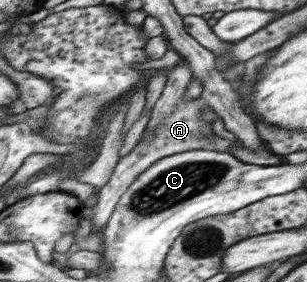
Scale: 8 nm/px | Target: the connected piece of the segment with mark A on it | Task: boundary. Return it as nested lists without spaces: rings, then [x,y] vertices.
[[[179,61],[177,65],[168,69],[164,88],[154,105],[152,105],[149,120],[140,136],[140,140],[129,153],[117,160],[108,182],[95,191],[97,194],[96,204],[92,207],[83,207],[82,217],[90,220],[91,233],[100,234],[101,229],[107,224],[115,204],[119,202],[119,198],[124,194],[124,191],[128,190],[132,182],[135,182],[136,176],[143,173],[146,168],[152,166],[152,163],[158,159],[163,159],[179,152],[214,149],[220,153],[230,153],[239,161],[243,161],[244,164],[276,166],[284,163],[282,155],[272,153],[270,150],[252,152],[252,150],[246,150],[238,141],[232,142],[216,136],[211,128],[208,128],[210,124],[204,124],[204,120],[200,120],[198,100],[186,100],[184,98],[184,91],[187,90],[191,78],[192,71],[186,62]]]

